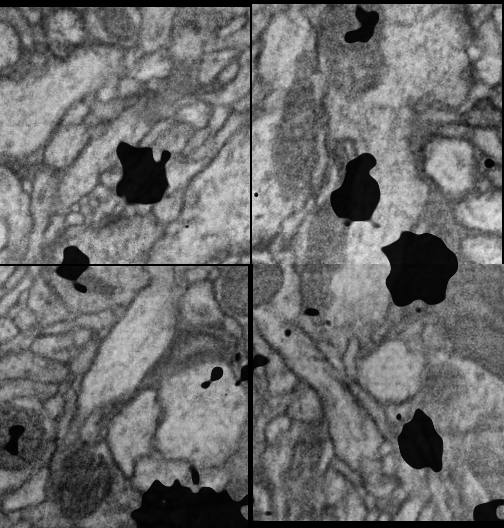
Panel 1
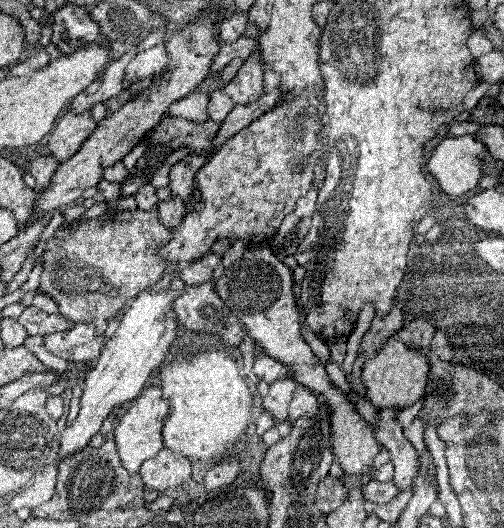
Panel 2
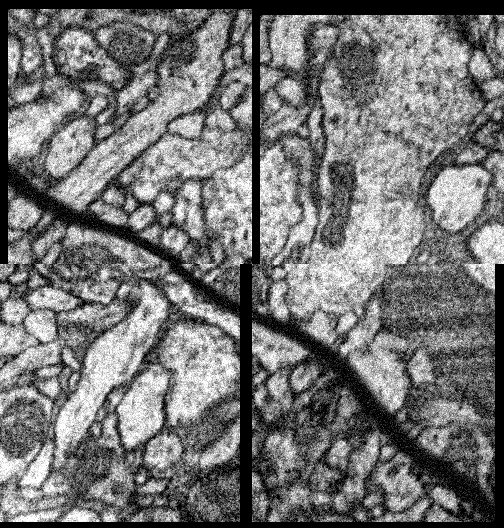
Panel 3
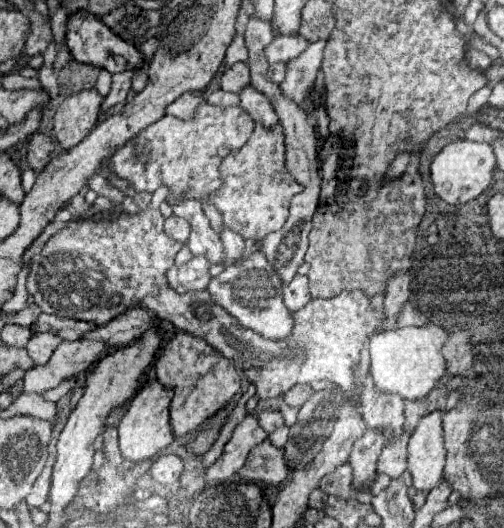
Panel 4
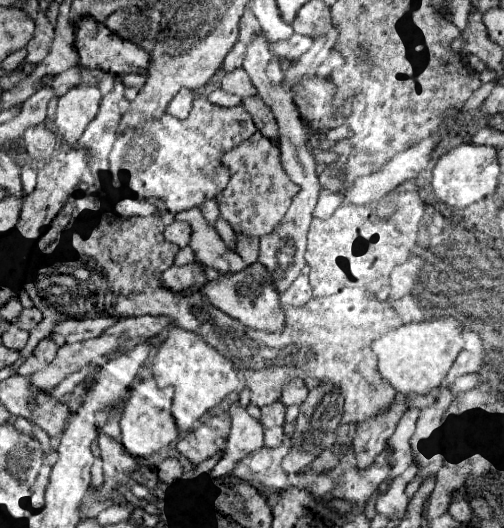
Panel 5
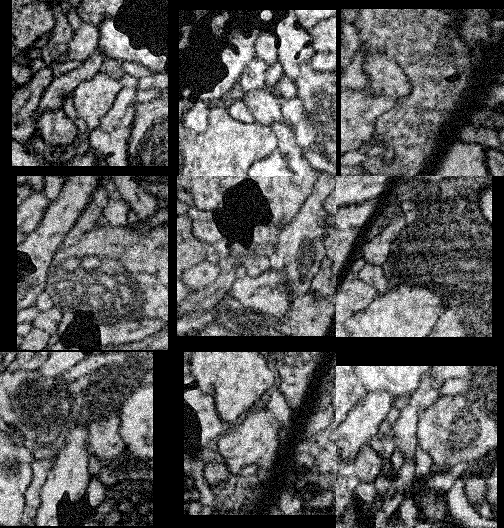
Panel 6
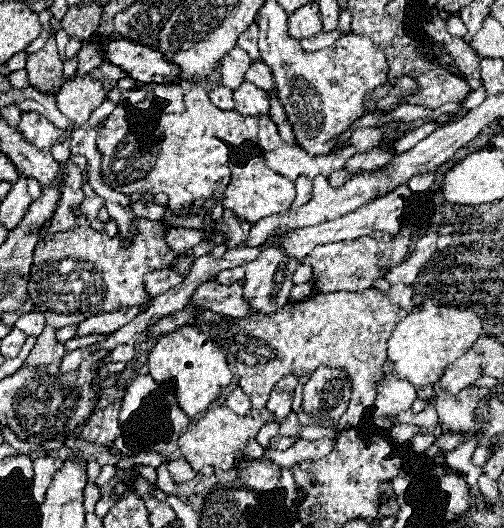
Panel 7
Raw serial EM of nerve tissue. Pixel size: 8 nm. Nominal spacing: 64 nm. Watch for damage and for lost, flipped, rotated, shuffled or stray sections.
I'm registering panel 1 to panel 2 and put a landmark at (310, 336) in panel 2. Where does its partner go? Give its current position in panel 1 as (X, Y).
(310, 328)

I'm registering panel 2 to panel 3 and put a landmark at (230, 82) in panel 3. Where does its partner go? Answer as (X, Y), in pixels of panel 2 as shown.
(232, 61)

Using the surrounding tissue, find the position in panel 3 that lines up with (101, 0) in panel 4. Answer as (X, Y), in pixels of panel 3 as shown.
(100, 20)

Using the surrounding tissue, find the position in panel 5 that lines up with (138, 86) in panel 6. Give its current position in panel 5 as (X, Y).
(121, 94)

